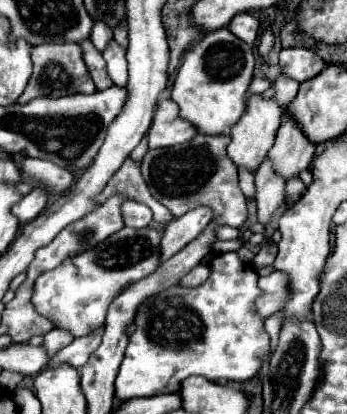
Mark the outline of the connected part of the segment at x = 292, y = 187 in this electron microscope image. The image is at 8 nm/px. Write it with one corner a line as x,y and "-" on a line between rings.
299,177
291,178
286,182
285,195
286,197
293,197
301,194
303,189
305,189
305,185

